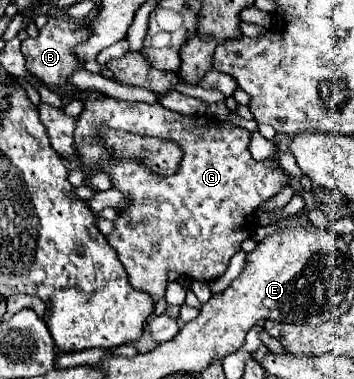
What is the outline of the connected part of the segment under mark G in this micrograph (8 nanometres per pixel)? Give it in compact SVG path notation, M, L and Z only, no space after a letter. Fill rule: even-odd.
M117 98L85 100L85 108L79 116L73 134L75 134L75 150L79 154L79 160L83 160L83 164L87 166L101 166L101 170L111 176L113 188L117 188L127 198L127 208L119 210L119 218L113 220L113 232L107 236L107 242L119 254L119 260L123 262L129 274L131 286L141 292L147 292L153 300L159 300L165 294L169 270L175 270L177 274L185 274L201 282L209 282L223 276L231 256L241 250L241 242L249 238L253 232L255 218L251 214L255 214L255 210L267 198L279 194L289 184L289 176L281 166L277 166L275 160L271 158L259 162L253 160L247 148L251 132L237 128L231 122L221 122L209 116L199 116L199 118L183 116L163 108L159 102L147 104L147 102L127 102ZM103 124L113 130L173 140L183 150L179 170L171 176L157 176L137 160L115 158L111 150L105 148L101 134L97 130Z

